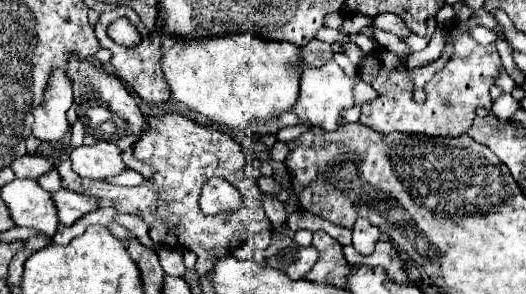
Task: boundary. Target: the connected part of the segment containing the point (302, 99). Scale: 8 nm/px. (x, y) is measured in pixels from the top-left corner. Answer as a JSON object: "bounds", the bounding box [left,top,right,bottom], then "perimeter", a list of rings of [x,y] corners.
{"bounds":[292,60,358,132],"perimeter":[[[334,60],[322,64],[320,68],[300,64],[298,70],[300,70],[300,94],[296,104],[292,106],[292,112],[300,118],[302,124],[312,124],[312,126],[324,128],[326,132],[334,132],[338,128],[340,110],[354,106],[352,86],[358,78],[346,76],[344,70]]]}

